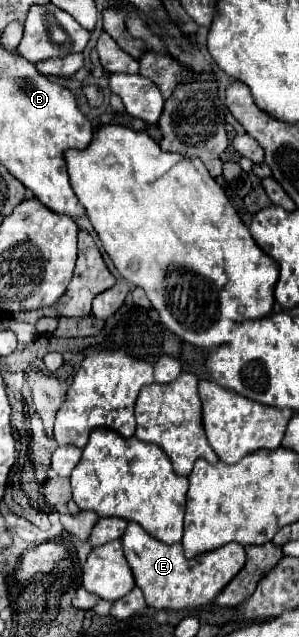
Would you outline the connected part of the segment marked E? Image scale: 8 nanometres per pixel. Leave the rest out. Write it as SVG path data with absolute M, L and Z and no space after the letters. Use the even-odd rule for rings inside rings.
M129 523L121 541L135 575L135 585L143 591L147 605L155 609L191 609L207 605L245 565L245 549L239 543L227 543L211 553L185 559L181 543L165 545L147 535L139 523Z

